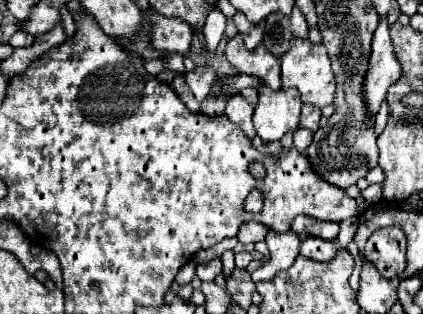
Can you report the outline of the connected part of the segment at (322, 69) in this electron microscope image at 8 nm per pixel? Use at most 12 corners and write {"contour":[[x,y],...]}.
{"contour":[[295,38],[281,56],[281,88],[333,104],[335,76],[323,44]]}

